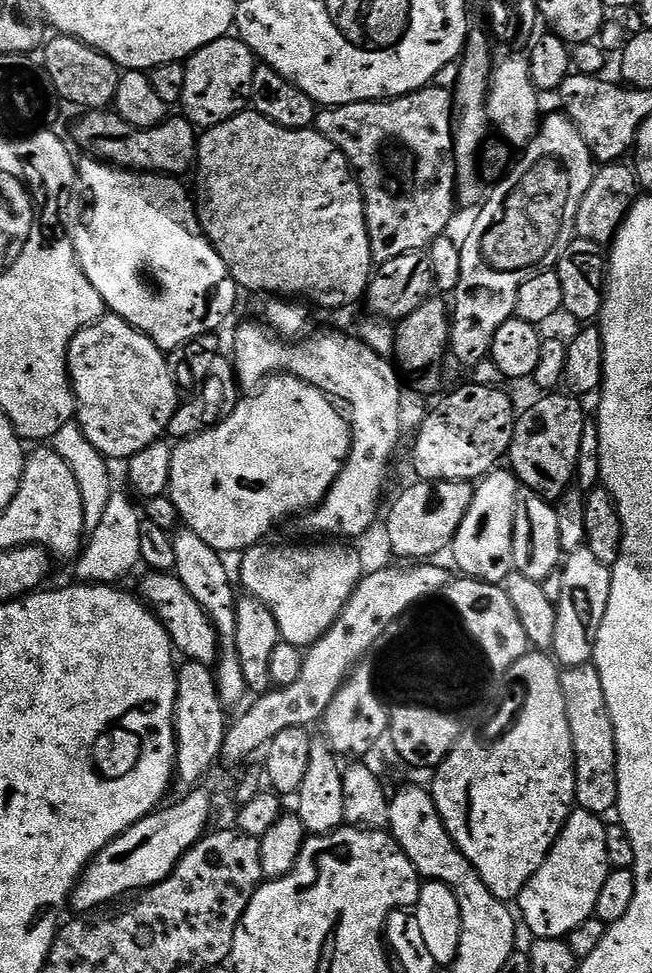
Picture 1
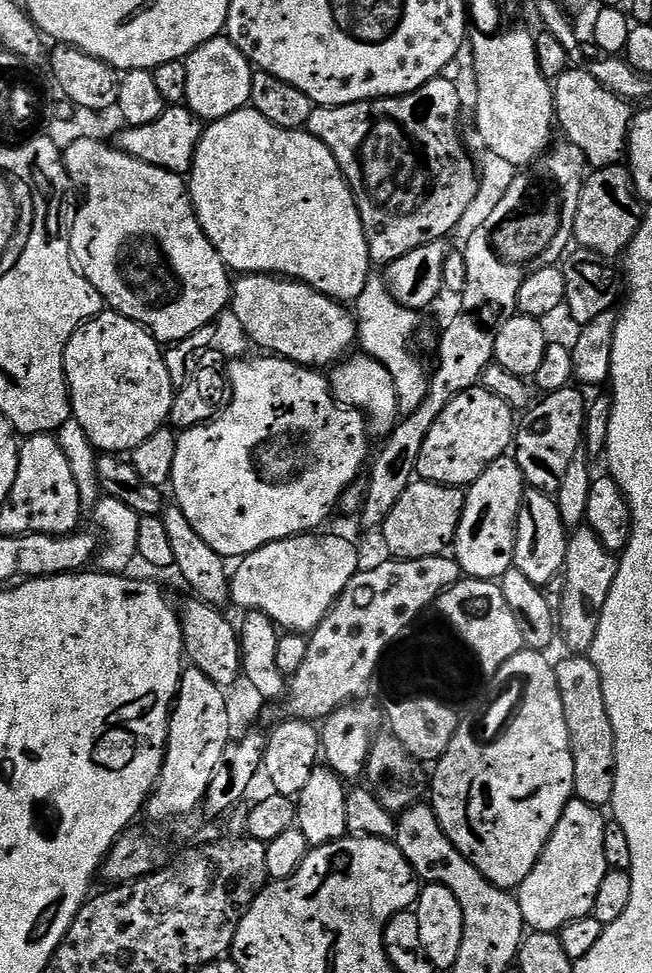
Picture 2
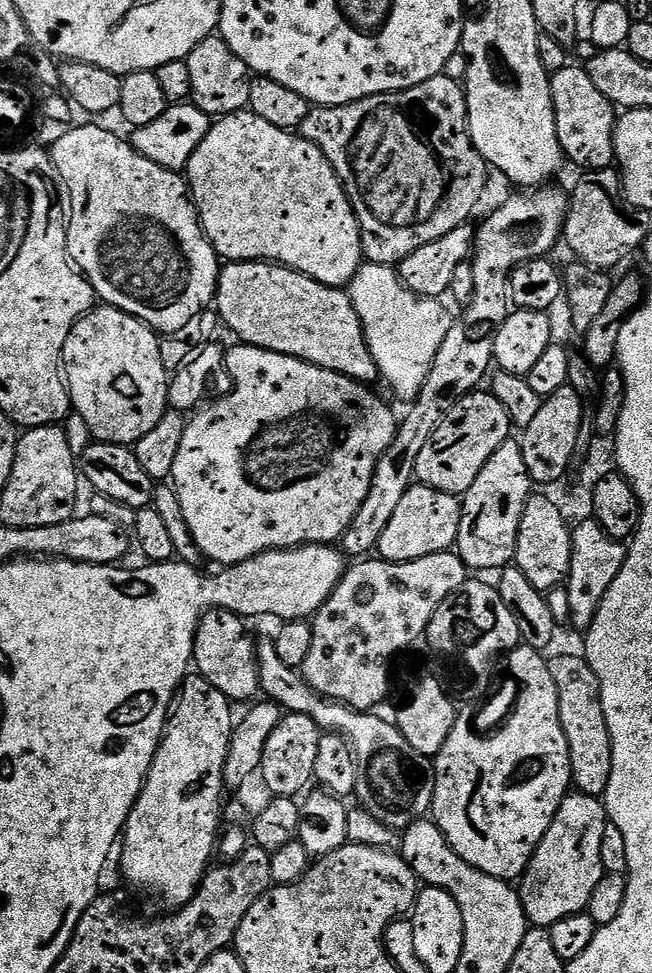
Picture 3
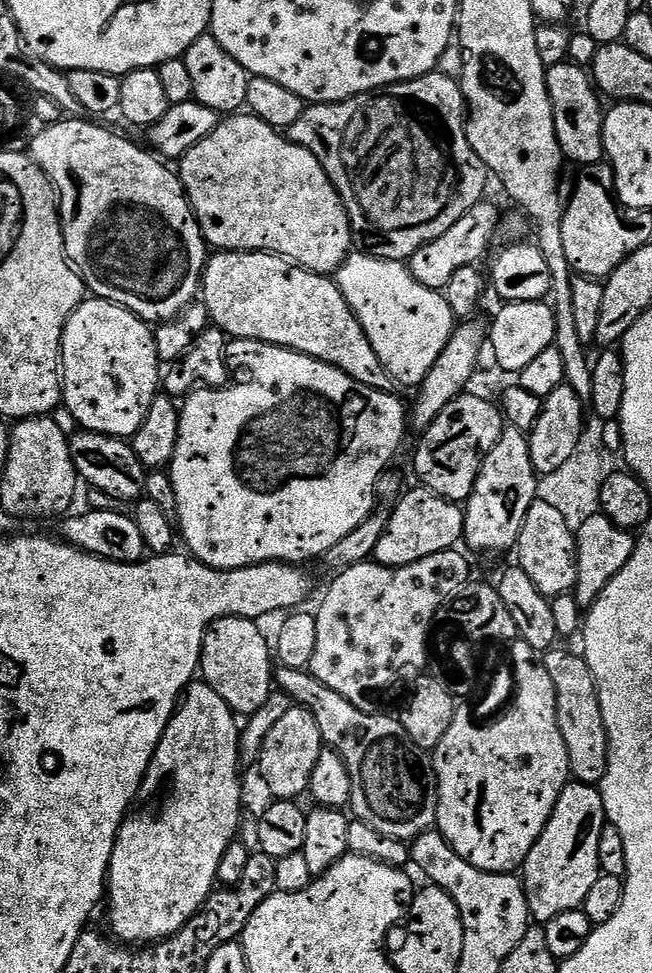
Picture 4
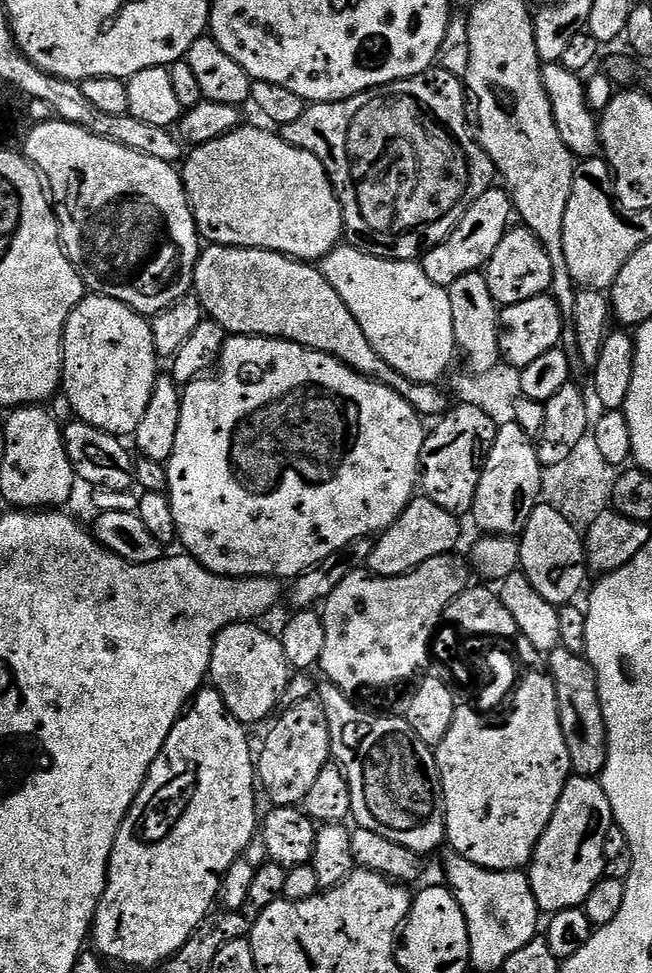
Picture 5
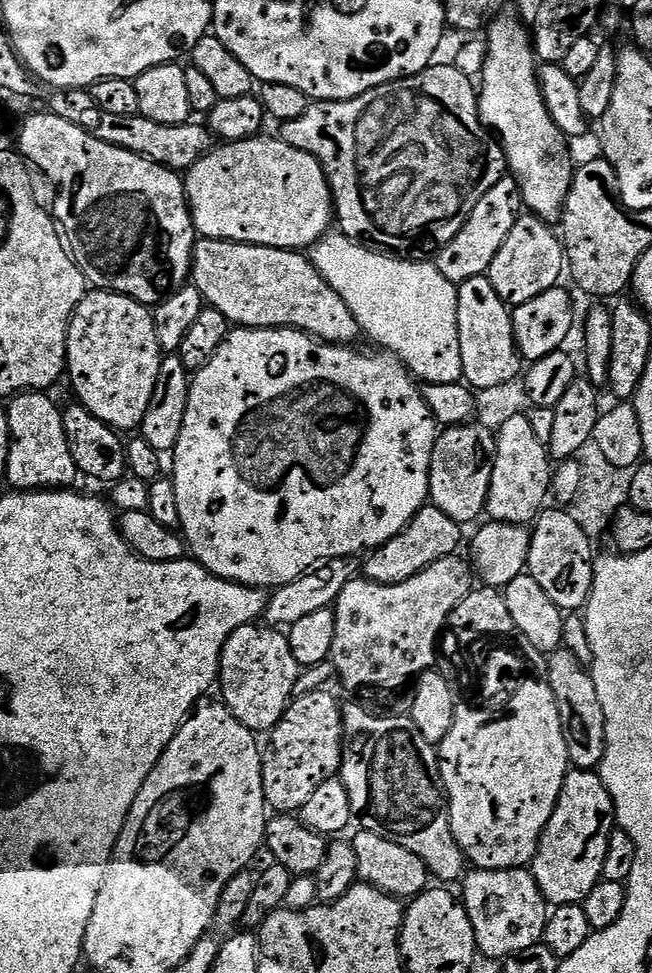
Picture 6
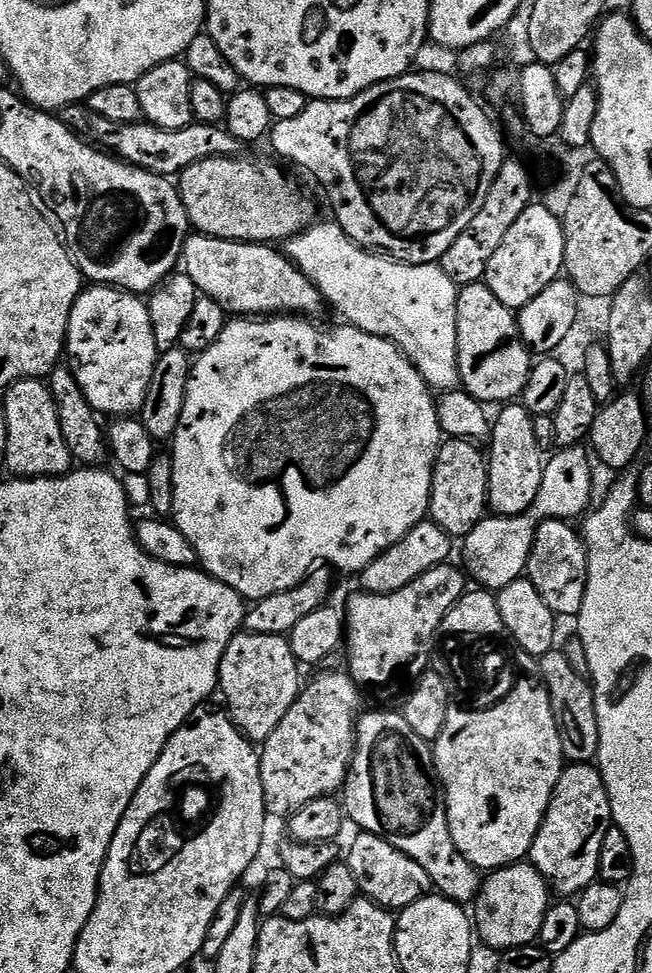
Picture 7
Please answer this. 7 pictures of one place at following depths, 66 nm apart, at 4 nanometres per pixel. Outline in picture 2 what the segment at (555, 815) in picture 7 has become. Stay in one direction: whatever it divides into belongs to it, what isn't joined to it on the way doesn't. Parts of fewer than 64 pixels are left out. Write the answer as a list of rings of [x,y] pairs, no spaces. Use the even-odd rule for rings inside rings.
[[[575,798],[566,806],[534,870],[526,874],[526,882],[522,882],[515,893],[516,901],[520,903],[524,923],[531,931],[559,933],[560,929],[565,928],[570,922],[583,916],[591,916],[594,898],[598,895],[598,886],[602,886],[602,878],[606,878],[606,874],[610,871],[606,862],[606,830],[604,829],[606,817],[604,815],[601,809]]]

